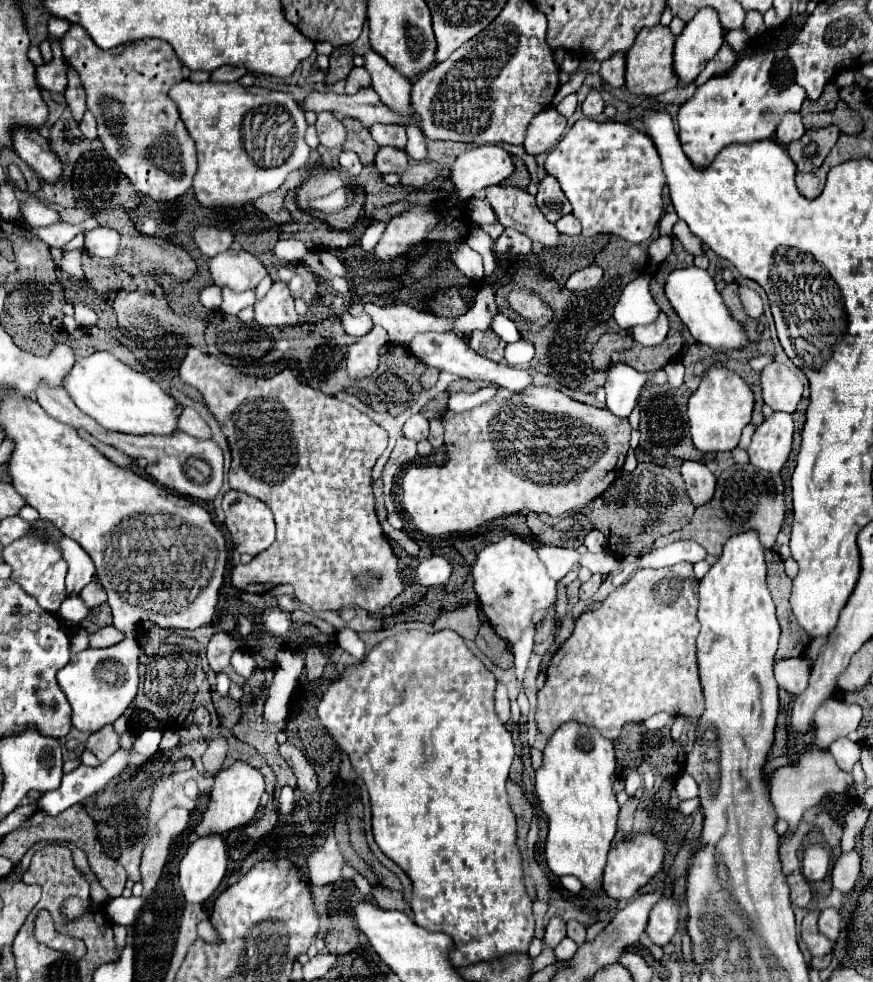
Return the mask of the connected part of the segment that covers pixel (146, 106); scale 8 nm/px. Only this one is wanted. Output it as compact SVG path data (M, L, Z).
M73 24L59 40L65 62L79 74L87 94L87 110L97 118L99 140L137 192L153 200L175 200L187 188L197 168L195 142L169 100L173 84L183 80L183 64L165 40L139 40L101 50L89 34Z

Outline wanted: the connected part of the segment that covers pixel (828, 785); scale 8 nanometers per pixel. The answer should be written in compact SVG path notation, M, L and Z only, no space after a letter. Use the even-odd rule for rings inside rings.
M807 750L797 758L797 762L789 766L781 766L773 770L771 776L771 800L777 808L777 816L789 822L789 832L793 832L805 810L815 806L827 792L847 792L853 784L853 776L837 768L833 756L827 750Z

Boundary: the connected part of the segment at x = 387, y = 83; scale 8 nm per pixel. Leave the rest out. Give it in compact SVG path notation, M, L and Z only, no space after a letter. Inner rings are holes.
M367 50L363 58L365 58L365 70L369 70L373 78L373 90L379 94L381 102L399 114L409 116L411 82L405 76L401 76L389 62L385 62L377 52Z

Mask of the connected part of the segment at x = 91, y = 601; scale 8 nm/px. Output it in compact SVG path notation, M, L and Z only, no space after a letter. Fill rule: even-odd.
M95 580L91 584L87 584L81 592L79 592L79 598L85 602L87 608L93 608L93 606L101 606L103 602L107 602L107 594L101 586L101 580Z

